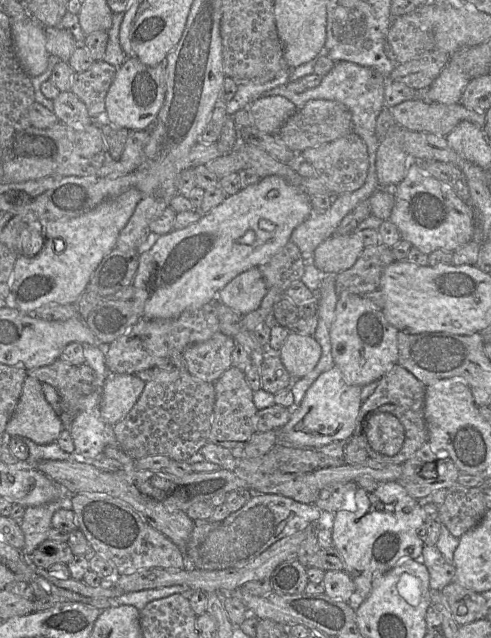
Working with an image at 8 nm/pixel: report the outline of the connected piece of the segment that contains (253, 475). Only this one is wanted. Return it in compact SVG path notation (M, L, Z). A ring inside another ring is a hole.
M276 443L263 456L237 459L232 471L248 483L248 489L253 493L278 494L297 502L314 504L320 490L331 483L355 481L361 475L369 475L379 483L397 481L402 474L402 467L401 464L379 462L371 458L360 464L349 465L343 458L331 458L314 449Z

